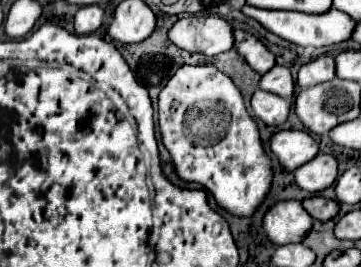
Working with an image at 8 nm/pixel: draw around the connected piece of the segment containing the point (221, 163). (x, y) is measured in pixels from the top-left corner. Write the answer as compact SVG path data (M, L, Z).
M183 65L167 81L167 85L159 93L159 131L163 137L163 145L171 153L179 177L183 181L201 183L205 189L213 193L215 201L233 215L249 217L267 195L273 175L271 175L271 161L265 155L259 139L259 129L249 117L243 97L235 87L235 83L213 65L195 65L195 67Z

